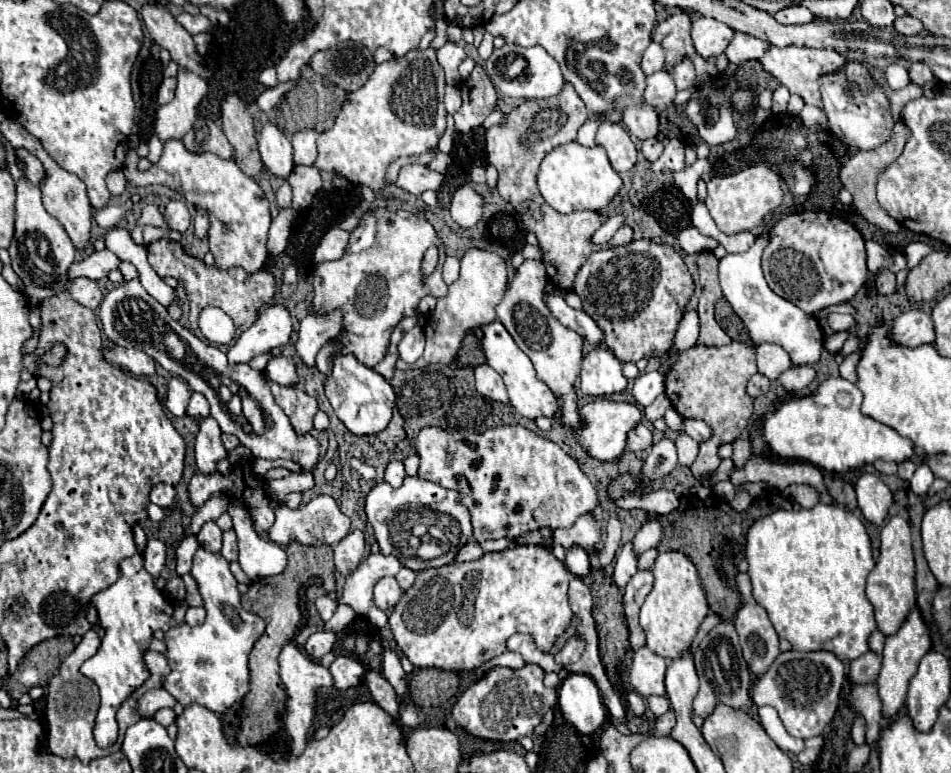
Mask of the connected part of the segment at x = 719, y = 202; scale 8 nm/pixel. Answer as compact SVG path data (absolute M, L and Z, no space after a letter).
M767 164L749 166L737 174L715 176L707 182L707 210L715 220L717 228L725 234L737 234L743 230L751 230L759 226L771 210L775 210L783 200L783 190L779 184L779 176Z

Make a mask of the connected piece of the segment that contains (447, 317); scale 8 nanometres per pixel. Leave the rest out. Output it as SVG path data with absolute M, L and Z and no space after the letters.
M469 248L461 258L459 278L449 286L447 296L437 300L437 306L435 306L433 314L429 316L429 322L423 328L425 338L427 338L427 346L425 346L423 356L413 364L407 364L399 358L397 368L401 368L401 370L425 368L427 364L435 364L435 362L451 364L459 346L461 346L465 332L475 328L475 326L483 326L483 324L495 320L495 306L501 302L505 290L507 290L507 264L505 264L505 260L495 252L487 252L481 248Z

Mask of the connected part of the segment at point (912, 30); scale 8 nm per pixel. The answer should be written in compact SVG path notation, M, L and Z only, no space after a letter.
M903 16L903 18L897 18L897 20L895 20L895 30L897 30L899 34L913 36L913 34L923 34L923 32L925 32L925 26L923 26L923 22L917 20L917 18Z

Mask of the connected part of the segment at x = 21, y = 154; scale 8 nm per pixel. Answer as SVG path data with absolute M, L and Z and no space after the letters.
M17 148L15 154L17 154L17 158L25 164L25 176L29 178L29 182L33 182L33 184L37 186L39 180L45 176L41 162L39 162L33 154L29 154L25 148Z

